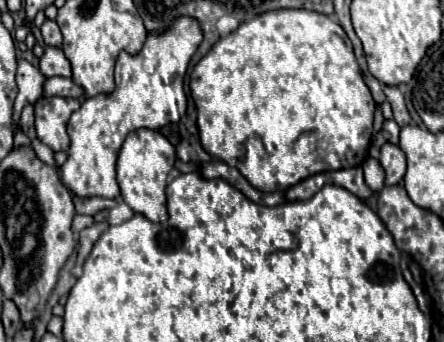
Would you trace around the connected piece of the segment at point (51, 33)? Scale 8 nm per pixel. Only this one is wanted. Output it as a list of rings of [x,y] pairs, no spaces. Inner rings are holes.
[[[46,20],[40,28],[42,32],[42,38],[48,46],[54,46],[54,48],[62,48],[62,32],[58,28],[58,24],[54,20]]]

